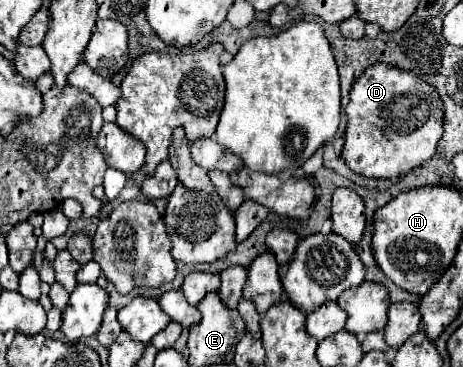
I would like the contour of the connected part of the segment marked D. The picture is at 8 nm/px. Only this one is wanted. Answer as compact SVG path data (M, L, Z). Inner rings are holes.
M386 63L370 65L356 79L356 83L350 89L350 103L346 107L346 115L348 115L348 127L344 135L346 141L342 157L354 173L368 179L398 179L406 171L424 165L434 157L436 145L442 137L444 109L436 89L428 83L422 83L422 79L414 77L414 73L394 69L392 65Z

